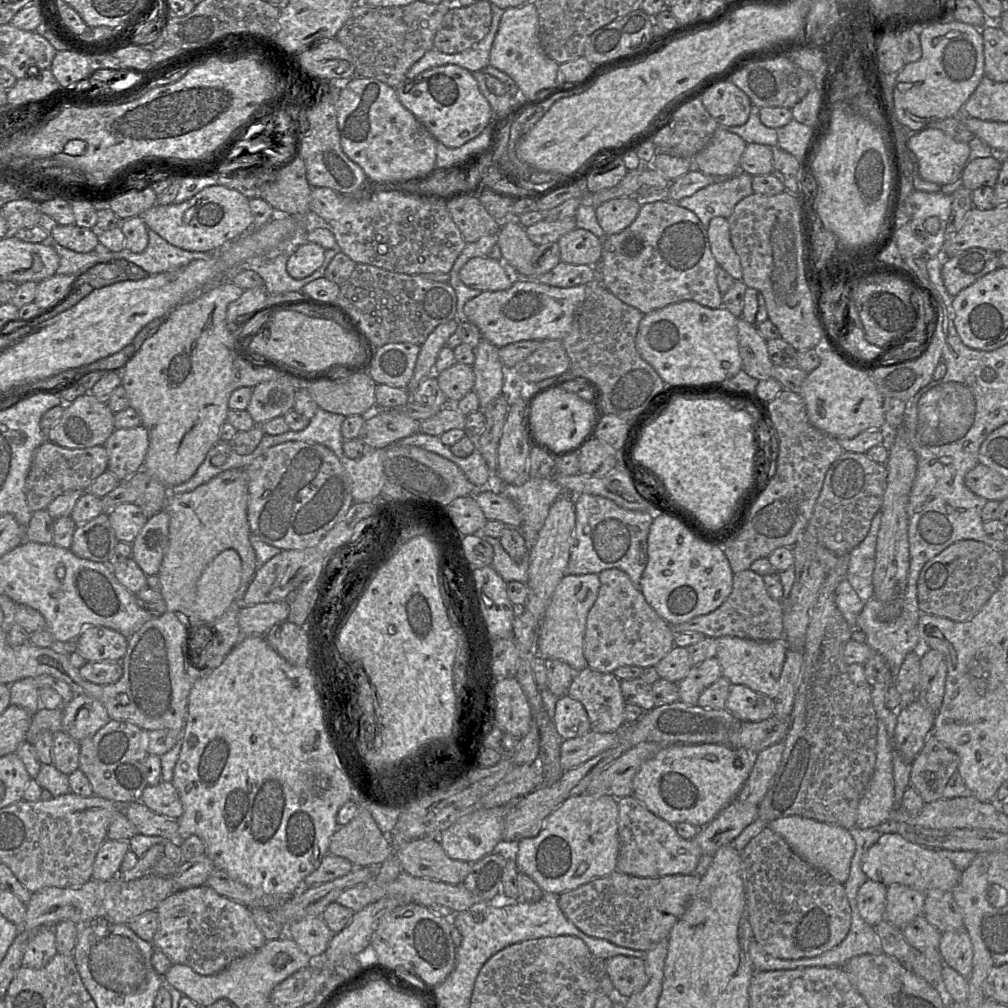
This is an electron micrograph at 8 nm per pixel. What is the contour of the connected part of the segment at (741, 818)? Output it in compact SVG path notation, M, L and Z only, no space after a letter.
M633 794L618 799L620 850L617 871L638 877L689 875L695 873L703 855L714 855L718 849L730 844L746 827L759 819L759 805L743 804L735 799L710 823L698 829L690 839L682 838L675 826L654 815Z

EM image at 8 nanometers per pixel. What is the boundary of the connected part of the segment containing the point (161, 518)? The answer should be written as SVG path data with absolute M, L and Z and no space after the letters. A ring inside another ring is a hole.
M159 511L148 518L131 544L131 557L147 576L159 573L169 543L169 523L169 514Z

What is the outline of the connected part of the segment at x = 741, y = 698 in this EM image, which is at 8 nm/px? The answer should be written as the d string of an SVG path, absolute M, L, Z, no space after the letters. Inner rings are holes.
M732 684L726 709L742 722L760 722L774 714L774 700L746 685Z

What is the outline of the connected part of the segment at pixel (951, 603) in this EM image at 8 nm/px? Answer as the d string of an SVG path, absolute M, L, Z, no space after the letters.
M975 540L955 542L921 569L917 582L918 608L922 614L968 621L996 592L1004 574L1002 555L990 546Z

